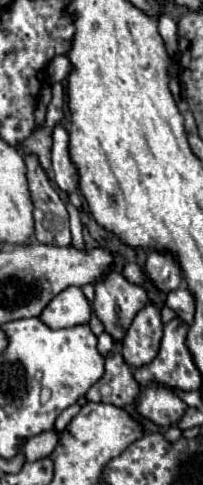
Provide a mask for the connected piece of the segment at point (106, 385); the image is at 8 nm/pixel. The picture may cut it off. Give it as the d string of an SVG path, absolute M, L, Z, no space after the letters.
M121 353L107 355L105 375L87 391L87 401L111 403L117 407L127 407L137 401L141 387L133 377L133 369L125 365Z

